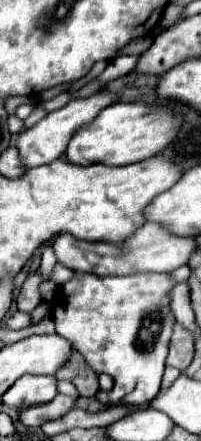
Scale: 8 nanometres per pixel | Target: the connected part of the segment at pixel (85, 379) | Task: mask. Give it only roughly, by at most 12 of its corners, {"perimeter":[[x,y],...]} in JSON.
{"perimeter":[[78,351],[56,377],[72,381],[80,397],[94,397],[98,375]]}

